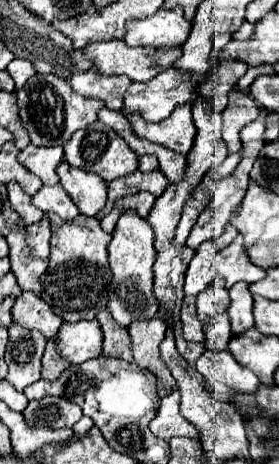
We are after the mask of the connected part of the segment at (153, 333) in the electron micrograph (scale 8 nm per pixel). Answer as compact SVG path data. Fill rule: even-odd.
M155 316L149 320L135 320L129 326L129 334L133 340L133 358L137 366L151 370L159 378L157 394L163 398L177 390L175 378L159 358L159 342L163 340L167 324Z

